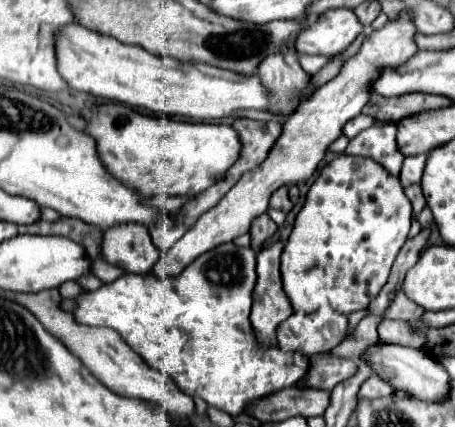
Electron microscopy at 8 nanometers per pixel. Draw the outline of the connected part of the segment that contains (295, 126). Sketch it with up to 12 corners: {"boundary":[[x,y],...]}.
{"boundary":[[408,16],[374,30],[296,108],[268,158],[170,248],[160,278],[246,234],[308,180],[362,112],[376,66],[418,48]]}

